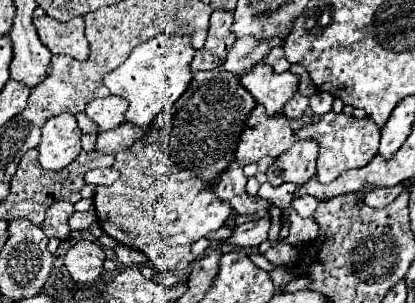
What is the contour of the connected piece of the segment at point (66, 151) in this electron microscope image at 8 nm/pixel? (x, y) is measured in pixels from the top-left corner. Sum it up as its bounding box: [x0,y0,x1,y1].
[39,112,81,170]

